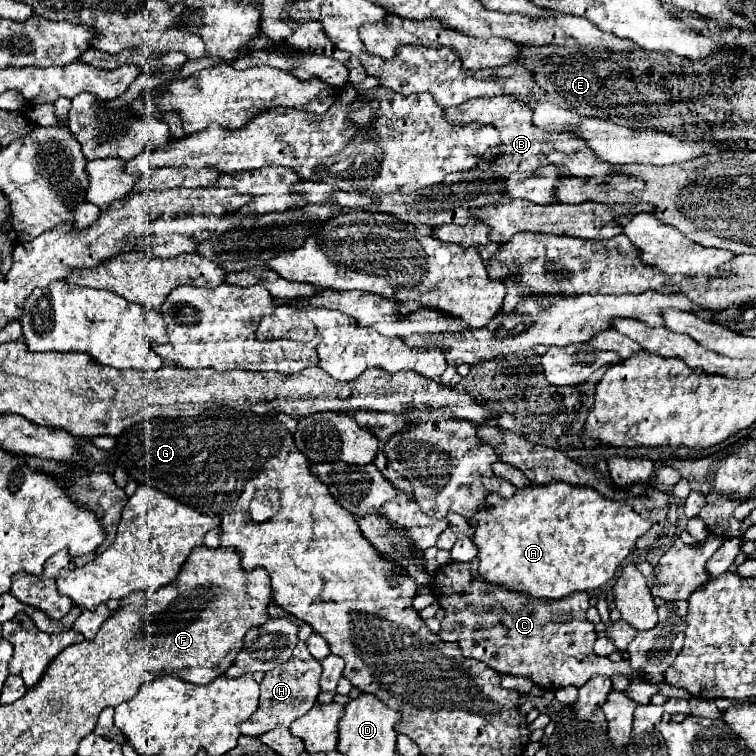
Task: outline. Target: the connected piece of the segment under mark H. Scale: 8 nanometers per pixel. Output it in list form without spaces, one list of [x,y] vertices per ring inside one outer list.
[[[291,658],[287,660],[285,664],[279,664],[277,668],[265,672],[263,680],[261,680],[261,696],[259,696],[259,708],[255,710],[255,714],[245,720],[239,728],[241,728],[241,734],[249,734],[253,738],[273,730],[275,726],[289,726],[295,718],[307,714],[313,704],[317,702],[317,696],[321,692],[319,688],[319,676],[321,676],[321,664],[317,660],[297,660],[297,658]]]

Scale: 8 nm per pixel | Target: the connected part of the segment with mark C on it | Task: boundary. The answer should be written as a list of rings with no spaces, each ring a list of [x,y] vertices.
[[[477,560],[451,562],[441,566],[431,574],[429,588],[437,596],[439,606],[445,610],[439,638],[443,642],[459,642],[465,658],[481,660],[499,674],[525,676],[543,690],[559,690],[563,686],[579,688],[595,674],[613,676],[619,672],[623,676],[629,676],[631,672],[627,660],[625,664],[617,664],[593,652],[593,642],[597,640],[597,634],[593,624],[587,620],[587,608],[589,608],[587,592],[573,592],[573,596],[565,596],[565,600],[531,600],[529,596],[523,596],[519,592],[485,584],[477,572]]]

